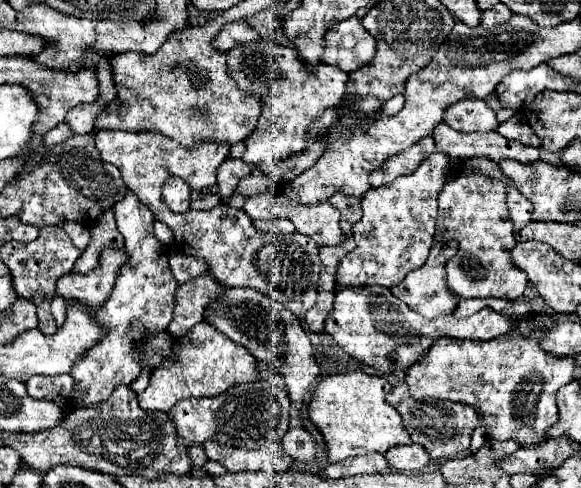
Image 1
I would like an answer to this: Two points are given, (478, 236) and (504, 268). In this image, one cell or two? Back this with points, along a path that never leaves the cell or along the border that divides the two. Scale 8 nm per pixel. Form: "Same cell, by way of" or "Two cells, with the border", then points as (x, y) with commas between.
Same cell, by way of (477, 254), (501, 258)

